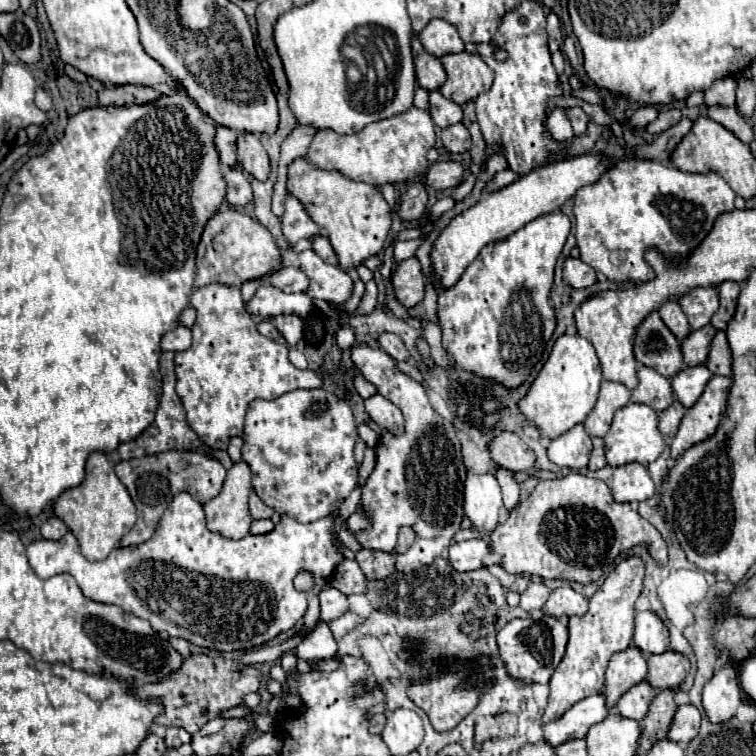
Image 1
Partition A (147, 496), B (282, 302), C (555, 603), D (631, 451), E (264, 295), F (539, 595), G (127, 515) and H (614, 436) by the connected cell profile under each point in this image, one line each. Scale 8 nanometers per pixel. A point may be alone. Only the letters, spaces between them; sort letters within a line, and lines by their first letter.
A
B E
C
D H
F
G

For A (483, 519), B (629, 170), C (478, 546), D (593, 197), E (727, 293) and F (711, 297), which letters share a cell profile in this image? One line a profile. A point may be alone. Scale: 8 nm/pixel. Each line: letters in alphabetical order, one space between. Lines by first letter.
A
B D
C
E
F

